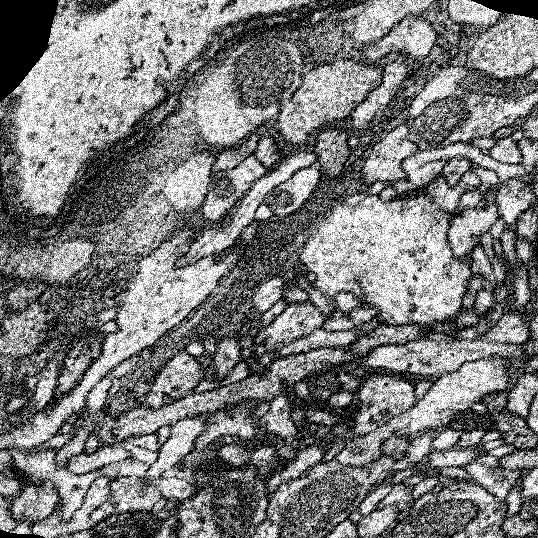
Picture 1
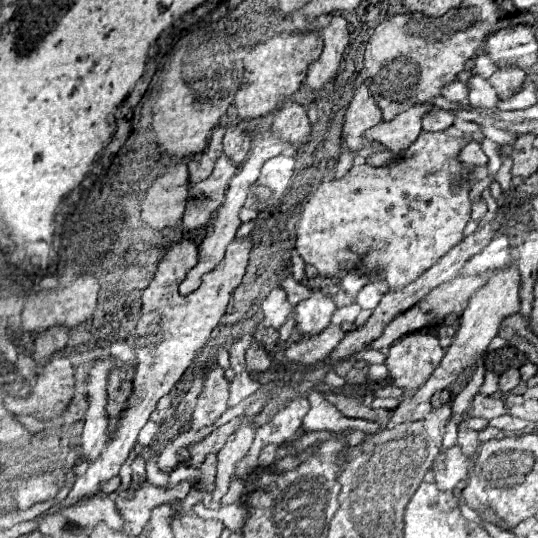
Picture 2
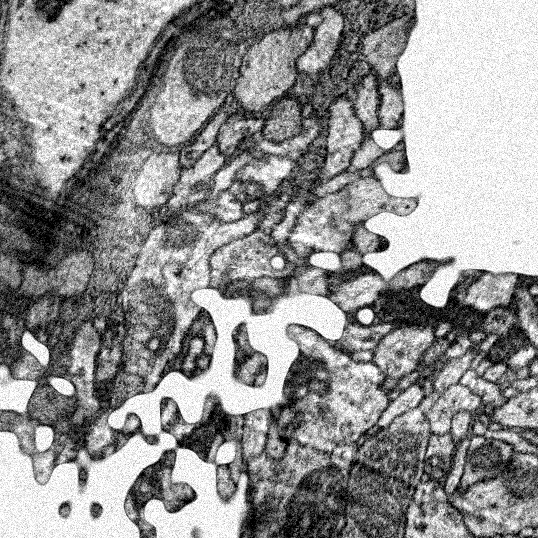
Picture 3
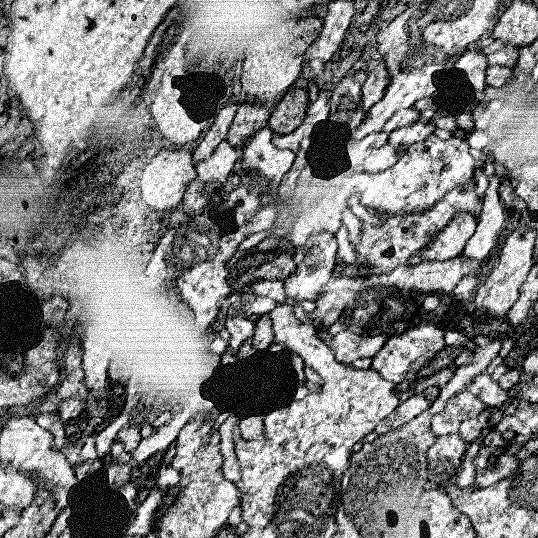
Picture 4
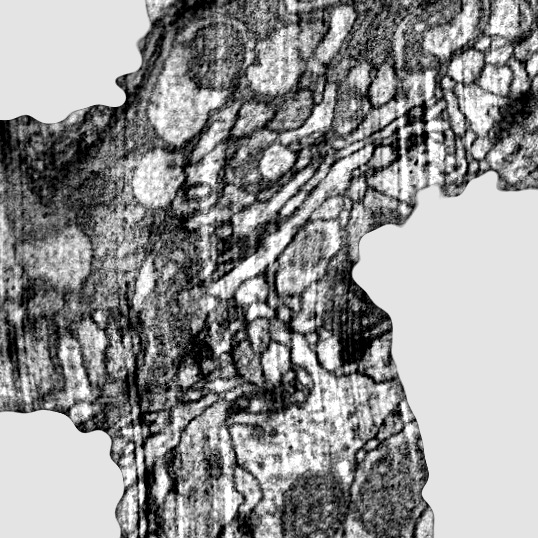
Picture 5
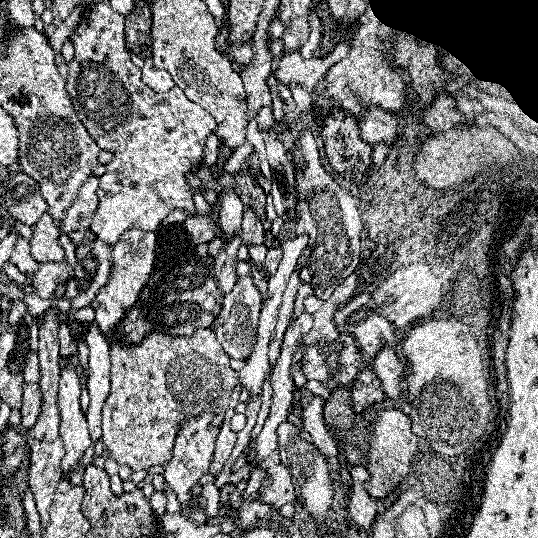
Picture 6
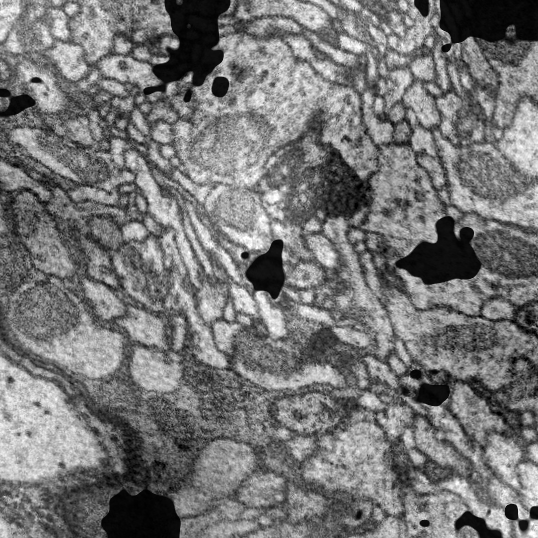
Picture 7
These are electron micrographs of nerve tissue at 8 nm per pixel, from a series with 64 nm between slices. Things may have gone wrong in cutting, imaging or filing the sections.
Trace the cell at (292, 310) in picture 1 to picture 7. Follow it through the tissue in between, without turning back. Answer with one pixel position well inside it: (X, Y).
(239, 213)

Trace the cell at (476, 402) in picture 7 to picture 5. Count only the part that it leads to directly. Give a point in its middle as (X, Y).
(124, 515)

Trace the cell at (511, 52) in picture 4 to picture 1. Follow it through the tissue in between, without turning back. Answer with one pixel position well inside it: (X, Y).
(536, 151)

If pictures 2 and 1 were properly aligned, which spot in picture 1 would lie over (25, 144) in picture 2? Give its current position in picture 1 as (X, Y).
(77, 81)

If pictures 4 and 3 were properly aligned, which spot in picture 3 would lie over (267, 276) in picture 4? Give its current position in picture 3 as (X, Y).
(254, 271)

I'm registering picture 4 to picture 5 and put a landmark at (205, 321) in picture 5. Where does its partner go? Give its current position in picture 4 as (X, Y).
(210, 313)

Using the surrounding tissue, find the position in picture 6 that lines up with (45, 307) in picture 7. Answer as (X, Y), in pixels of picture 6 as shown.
(443, 423)

